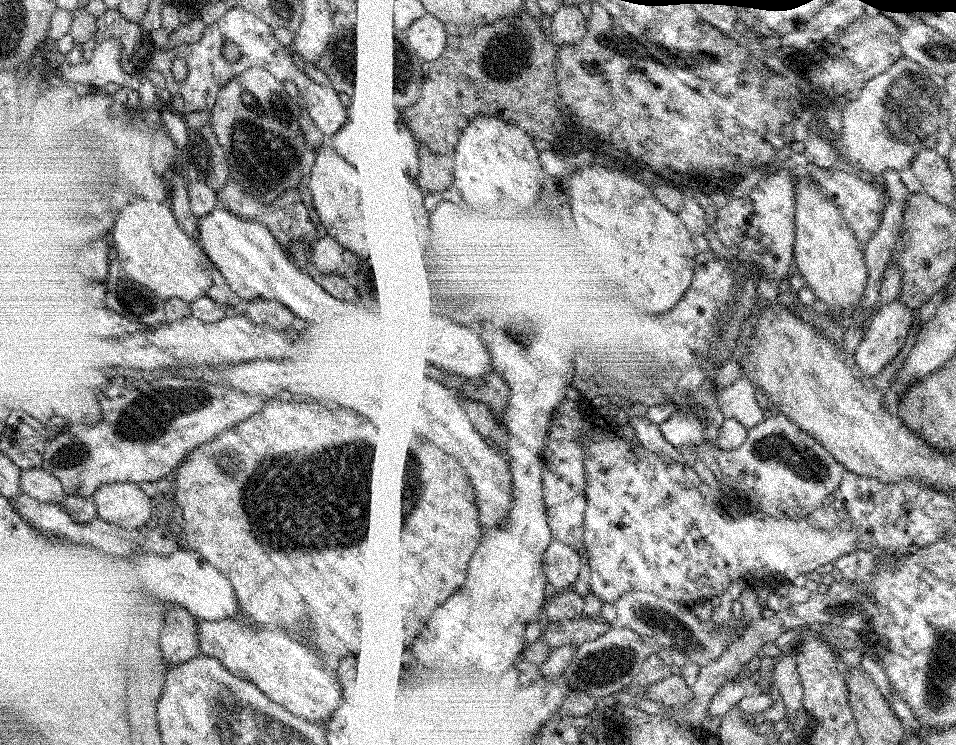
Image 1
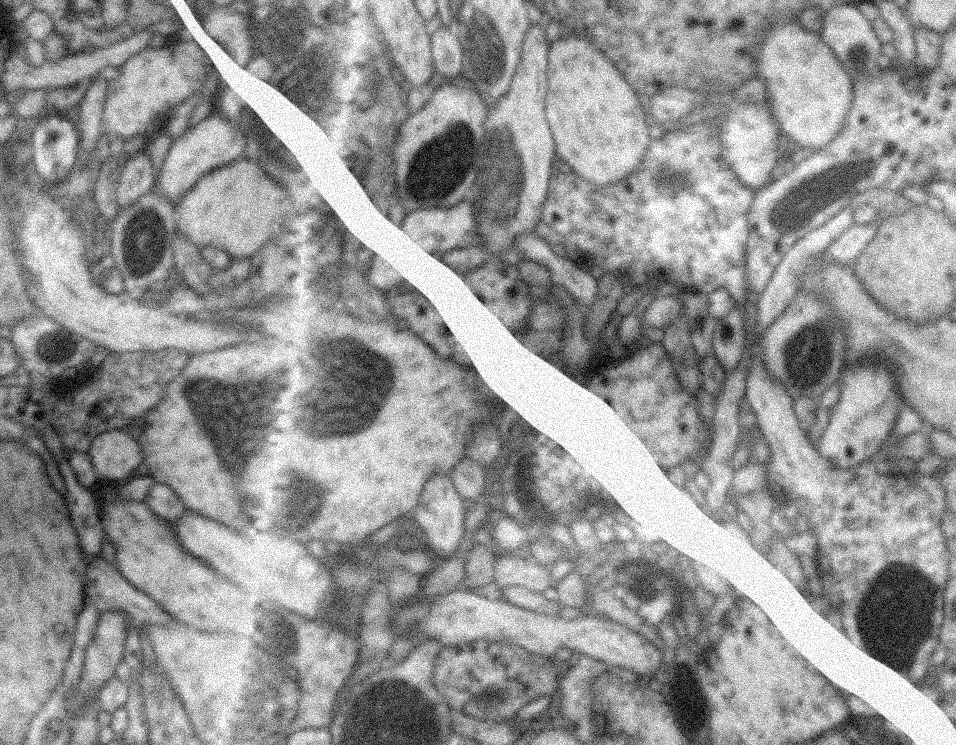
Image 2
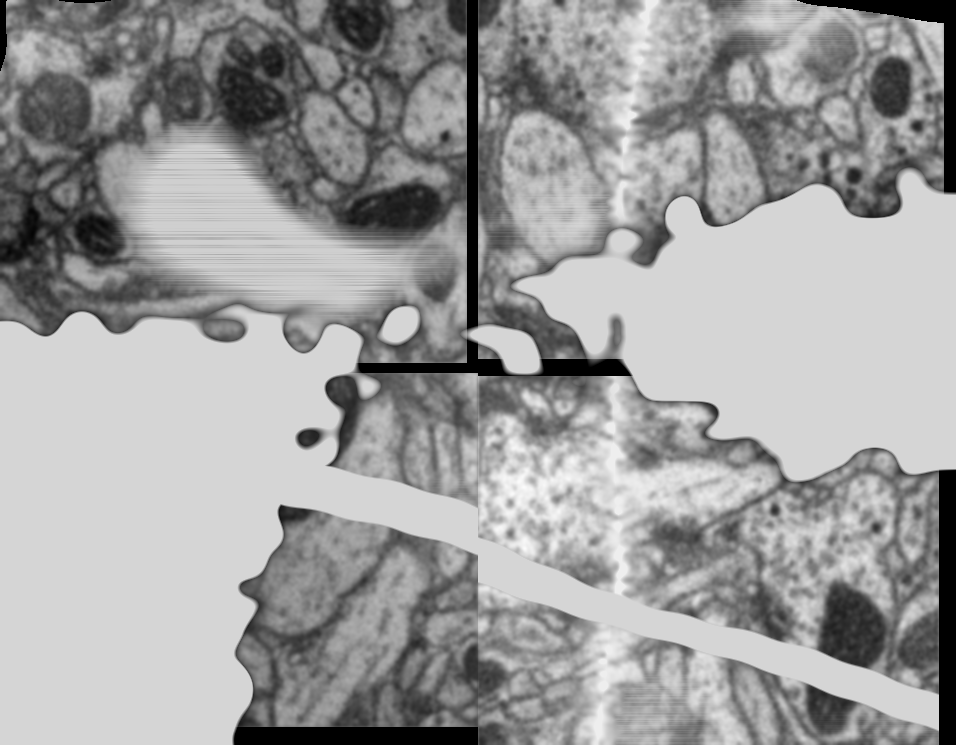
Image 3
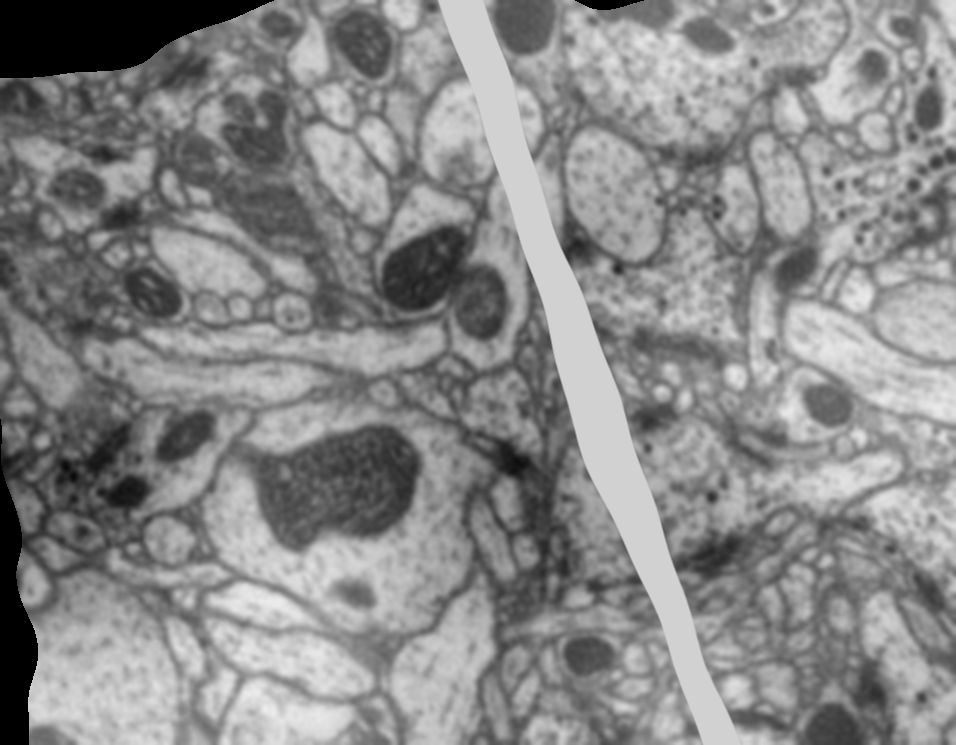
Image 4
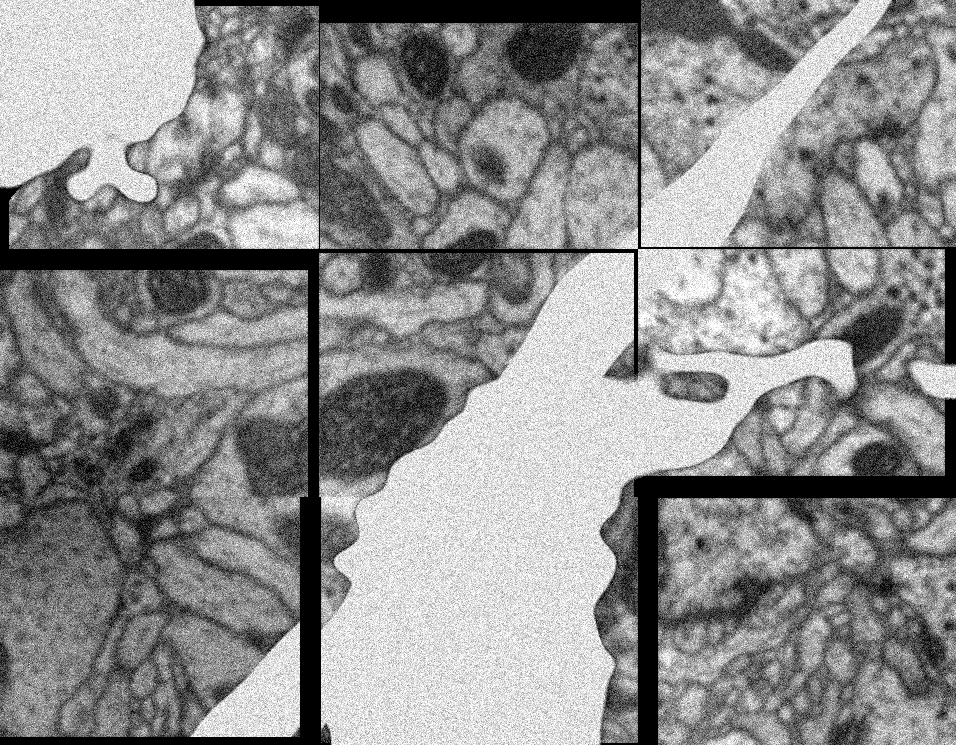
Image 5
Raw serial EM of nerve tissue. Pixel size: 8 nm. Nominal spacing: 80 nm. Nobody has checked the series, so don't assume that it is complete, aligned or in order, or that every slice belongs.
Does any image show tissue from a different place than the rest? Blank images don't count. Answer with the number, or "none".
none

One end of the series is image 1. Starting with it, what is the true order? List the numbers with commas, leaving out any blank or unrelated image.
1, 3, 4, 5, 2

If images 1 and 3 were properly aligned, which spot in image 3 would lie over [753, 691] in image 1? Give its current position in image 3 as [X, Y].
[629, 686]

